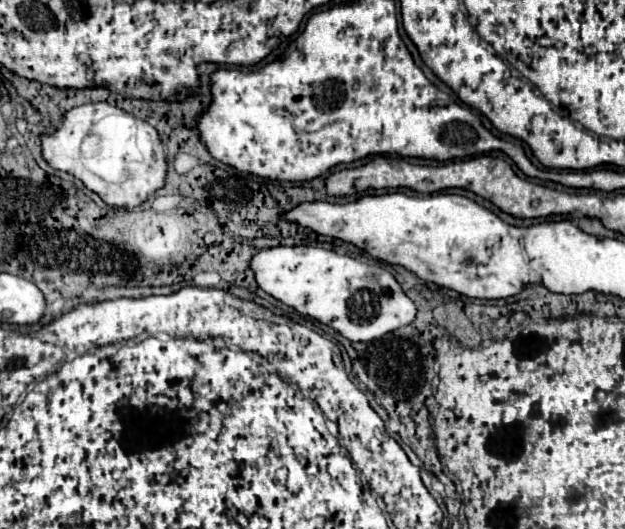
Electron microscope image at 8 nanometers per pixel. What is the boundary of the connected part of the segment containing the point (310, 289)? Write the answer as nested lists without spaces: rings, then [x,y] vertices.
[[[316,244],[280,245],[273,249],[259,251],[251,261],[251,269],[255,273],[259,287],[267,291],[269,295],[273,295],[275,299],[283,301],[285,305],[333,327],[337,333],[341,333],[349,341],[373,341],[373,339],[387,335],[389,331],[411,325],[417,313],[415,303],[405,295],[397,279],[389,271],[385,271],[382,264],[374,263],[374,265],[372,262],[369,264],[366,258],[362,261],[359,258],[341,255],[335,250],[325,249]]]

